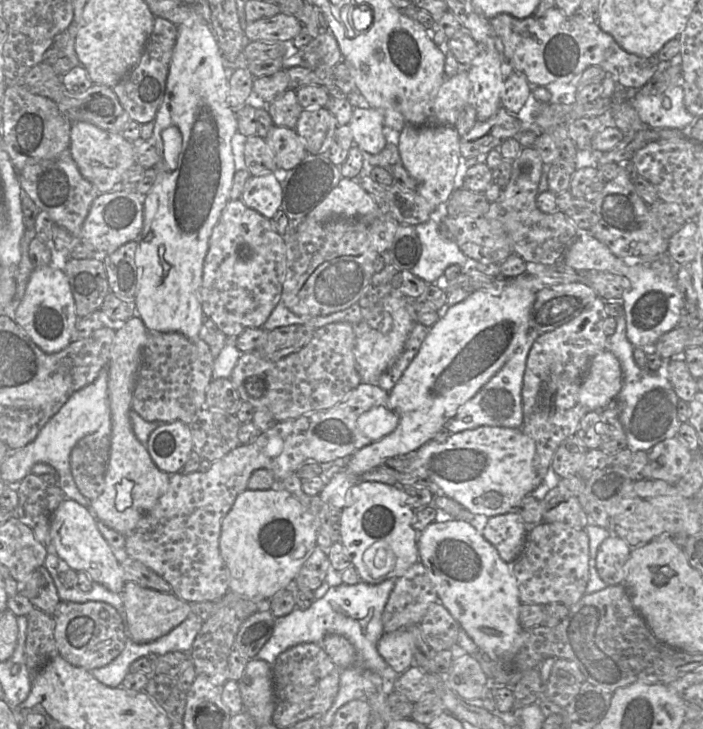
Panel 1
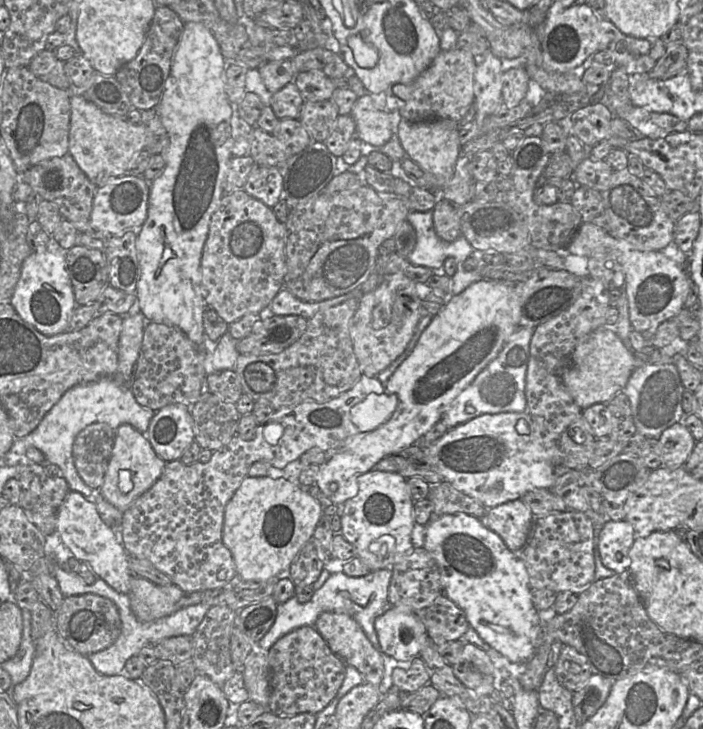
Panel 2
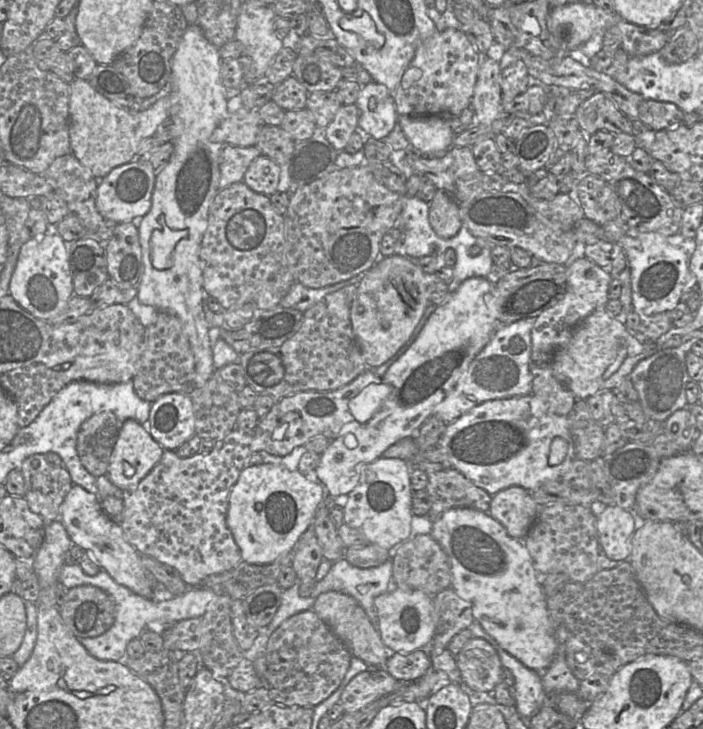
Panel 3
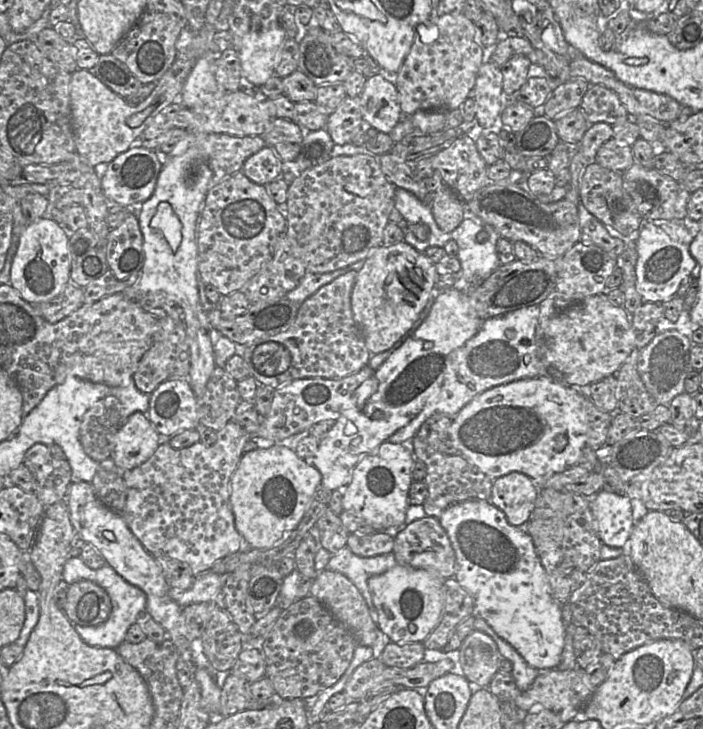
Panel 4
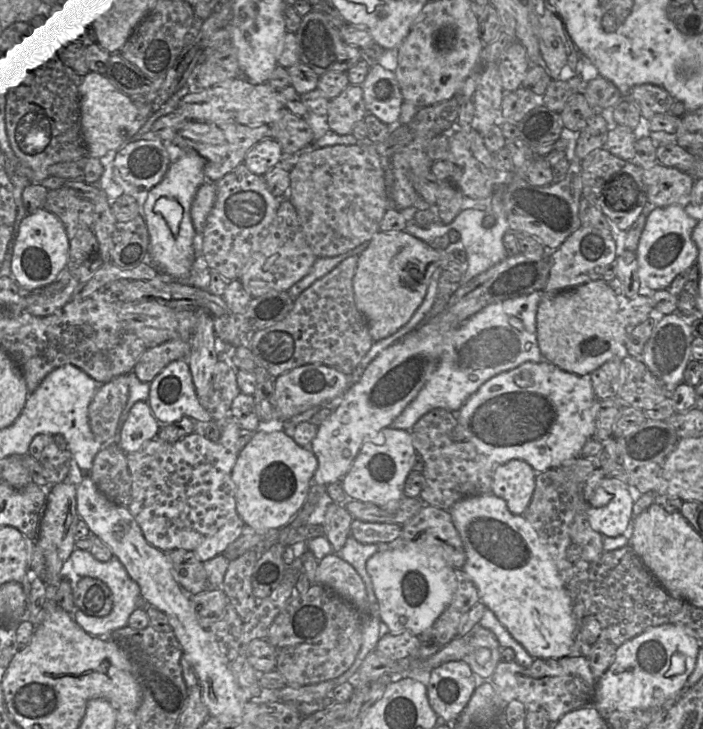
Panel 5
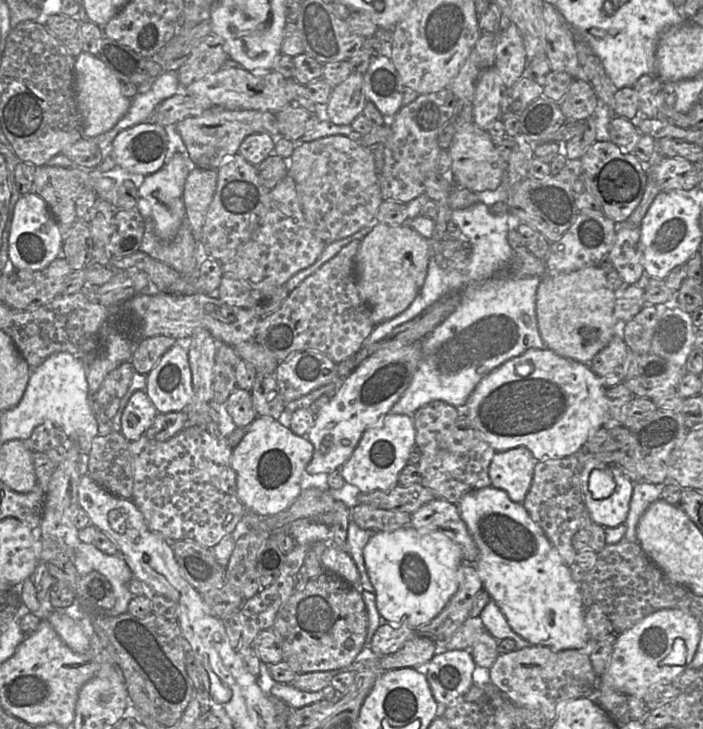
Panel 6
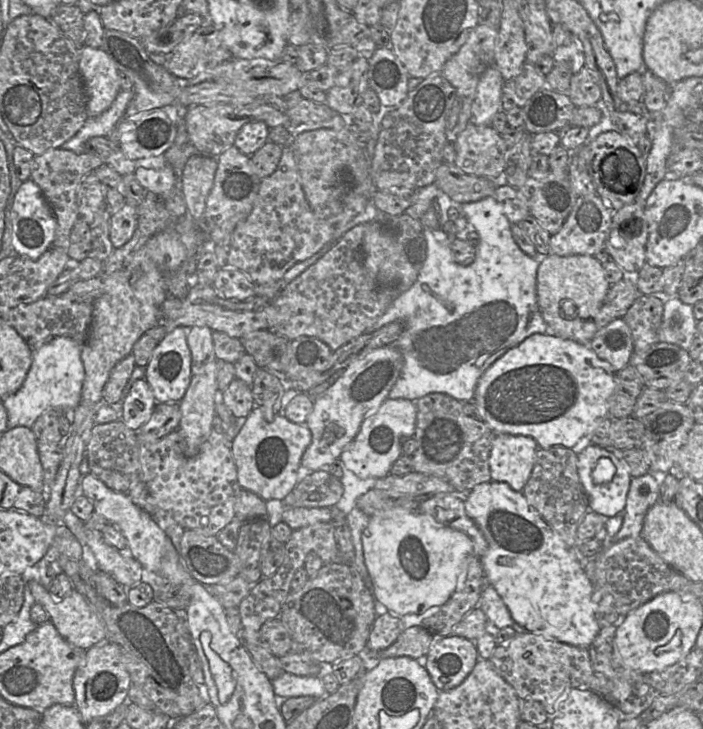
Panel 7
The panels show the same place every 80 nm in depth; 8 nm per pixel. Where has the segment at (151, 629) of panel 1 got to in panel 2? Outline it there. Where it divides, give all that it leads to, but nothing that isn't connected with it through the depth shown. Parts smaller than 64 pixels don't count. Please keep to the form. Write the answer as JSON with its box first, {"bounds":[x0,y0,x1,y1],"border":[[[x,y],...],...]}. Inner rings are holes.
{"bounds":[128,576,221,622],"border":[[[132,576],[128,595],[136,618],[141,622],[150,622],[200,604],[206,597],[217,597],[220,593],[221,589],[185,592],[175,585],[160,586],[145,578]]]}

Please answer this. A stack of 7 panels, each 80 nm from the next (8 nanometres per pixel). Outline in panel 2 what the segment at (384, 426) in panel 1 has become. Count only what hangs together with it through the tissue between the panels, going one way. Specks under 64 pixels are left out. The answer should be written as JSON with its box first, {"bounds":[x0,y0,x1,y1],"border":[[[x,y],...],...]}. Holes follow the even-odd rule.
{"bounds":[350,391,398,432],"border":[[[385,391],[382,395],[370,394],[350,410],[350,419],[359,432],[375,430],[393,414],[398,404],[394,394]]]}

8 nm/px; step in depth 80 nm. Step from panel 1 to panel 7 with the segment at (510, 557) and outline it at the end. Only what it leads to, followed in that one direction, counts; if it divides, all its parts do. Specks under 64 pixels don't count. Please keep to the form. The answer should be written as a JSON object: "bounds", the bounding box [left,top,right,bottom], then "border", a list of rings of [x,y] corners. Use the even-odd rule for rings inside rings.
{"bounds":[489,434,538,492],"border":[[[494,434],[489,455],[491,480],[504,482],[513,490],[522,492],[531,476],[538,448],[536,441],[529,436]]]}

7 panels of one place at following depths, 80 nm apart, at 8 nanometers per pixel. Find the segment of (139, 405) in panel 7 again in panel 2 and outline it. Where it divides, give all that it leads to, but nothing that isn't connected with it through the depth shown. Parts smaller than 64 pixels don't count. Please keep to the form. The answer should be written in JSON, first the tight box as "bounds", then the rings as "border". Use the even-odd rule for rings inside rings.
{"bounds":[99,424,166,513],"border":[[[122,424],[116,430],[116,438],[104,482],[99,489],[102,497],[122,513],[160,478],[166,462],[152,448],[147,435],[130,424]]]}

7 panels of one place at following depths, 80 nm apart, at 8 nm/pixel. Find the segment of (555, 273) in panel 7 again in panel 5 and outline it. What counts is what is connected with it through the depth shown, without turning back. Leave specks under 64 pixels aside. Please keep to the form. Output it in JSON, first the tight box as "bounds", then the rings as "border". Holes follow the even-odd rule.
{"bounds":[537,279,627,376],"border":[[[603,279],[601,280],[594,280],[589,281],[586,283],[583,283],[571,290],[557,293],[554,295],[548,295],[546,297],[543,297],[542,300],[539,303],[538,311],[537,311],[537,339],[538,339],[538,345],[539,349],[541,351],[541,354],[544,356],[546,361],[552,363],[556,367],[560,368],[561,370],[564,370],[566,372],[578,375],[578,376],[586,376],[590,375],[593,371],[598,369],[600,366],[602,366],[607,361],[618,357],[618,358],[625,358],[627,354],[625,350],[625,337],[626,337],[627,328],[625,327],[625,324],[622,320],[622,317],[620,315],[619,311],[619,304],[617,301],[616,294],[610,289],[607,282],[605,282]]]}

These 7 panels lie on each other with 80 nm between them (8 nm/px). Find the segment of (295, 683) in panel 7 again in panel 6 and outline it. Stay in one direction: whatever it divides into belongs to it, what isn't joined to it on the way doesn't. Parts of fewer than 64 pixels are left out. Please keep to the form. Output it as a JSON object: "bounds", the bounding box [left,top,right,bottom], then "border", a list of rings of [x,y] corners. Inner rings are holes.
{"bounds":[258,668,323,708],"border":[[[264,668],[264,673],[258,678],[262,691],[269,697],[275,697],[285,702],[290,708],[302,708],[314,702],[323,700],[323,692],[306,692],[296,687],[272,681],[268,673],[268,668]]]}

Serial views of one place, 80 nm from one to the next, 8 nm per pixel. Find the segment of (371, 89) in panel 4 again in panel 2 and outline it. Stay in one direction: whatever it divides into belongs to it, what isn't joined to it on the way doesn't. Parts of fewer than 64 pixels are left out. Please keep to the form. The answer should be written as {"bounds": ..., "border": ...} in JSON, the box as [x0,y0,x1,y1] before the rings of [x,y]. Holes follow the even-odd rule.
{"bounds":[351,93,401,149],"border":[[[370,93],[357,98],[351,114],[356,136],[377,149],[392,136],[391,124],[398,126],[401,116],[397,109],[384,106],[382,99]]]}

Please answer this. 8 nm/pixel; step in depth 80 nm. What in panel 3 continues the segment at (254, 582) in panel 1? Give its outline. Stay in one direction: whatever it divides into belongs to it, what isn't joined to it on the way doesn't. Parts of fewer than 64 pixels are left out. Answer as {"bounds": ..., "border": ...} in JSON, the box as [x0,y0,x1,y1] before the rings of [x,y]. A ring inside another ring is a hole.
{"bounds":[226,463,322,565],"border":[[[272,463],[243,469],[230,491],[226,514],[226,524],[239,547],[242,561],[250,565],[268,565],[292,552],[301,535],[313,522],[322,499],[322,483],[310,480],[299,470],[290,471],[282,464]]]}

